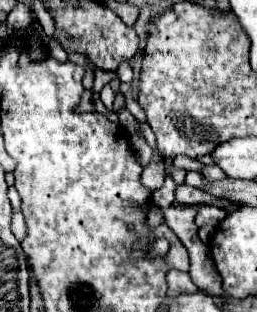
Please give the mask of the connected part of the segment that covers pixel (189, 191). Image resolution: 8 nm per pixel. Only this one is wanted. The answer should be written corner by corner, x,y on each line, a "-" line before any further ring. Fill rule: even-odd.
186,183
180,184
176,188
176,201
184,205
194,205
199,203
205,203
209,205
216,205
217,207
238,210
241,209
241,204
229,201
226,199
220,199
211,196
207,192
187,185

